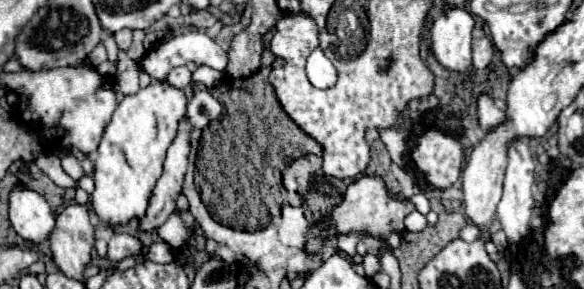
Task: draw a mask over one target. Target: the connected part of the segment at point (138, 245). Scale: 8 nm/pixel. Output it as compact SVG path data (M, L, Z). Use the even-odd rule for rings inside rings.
M114 234L112 240L108 242L108 260L112 264L116 264L122 258L140 254L140 250L142 250L142 242L136 236L130 236L130 234Z

